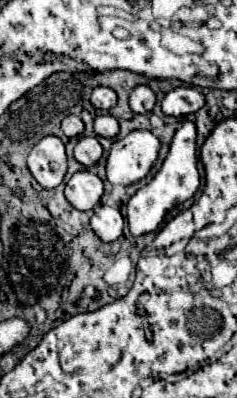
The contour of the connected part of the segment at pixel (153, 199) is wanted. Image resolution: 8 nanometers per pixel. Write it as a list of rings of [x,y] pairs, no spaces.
[[[184,121],[182,127],[174,133],[168,157],[164,159],[160,171],[152,177],[152,181],[148,185],[138,189],[128,201],[128,225],[130,225],[130,233],[134,237],[156,231],[172,207],[176,207],[178,203],[184,203],[186,199],[190,199],[198,191],[200,175],[198,175],[196,163],[198,163],[196,127],[192,121]]]

